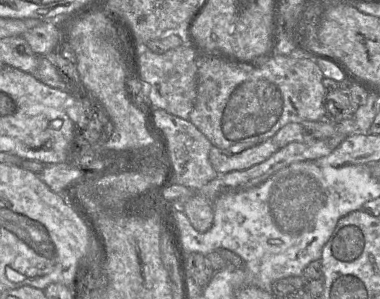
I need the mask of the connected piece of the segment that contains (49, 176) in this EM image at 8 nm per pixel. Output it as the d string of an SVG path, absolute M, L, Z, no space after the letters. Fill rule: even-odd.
M70 162L44 164L39 178L55 193L64 193L86 179L85 172Z

